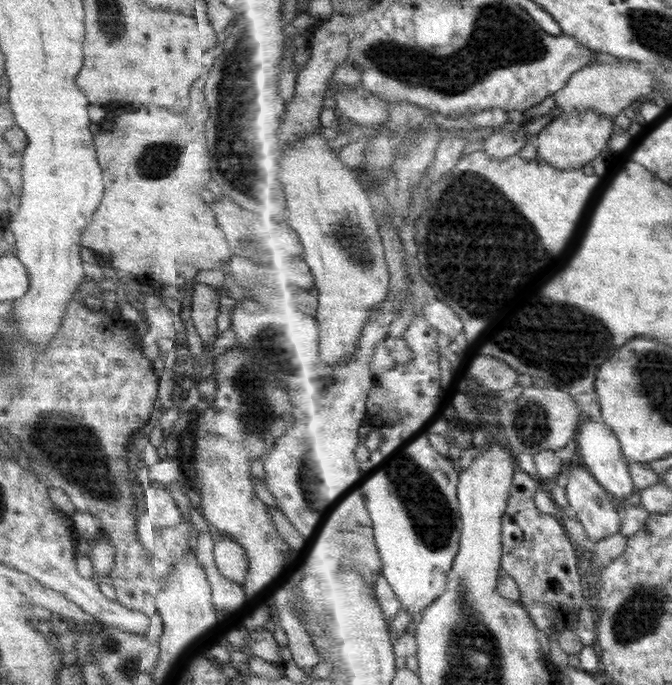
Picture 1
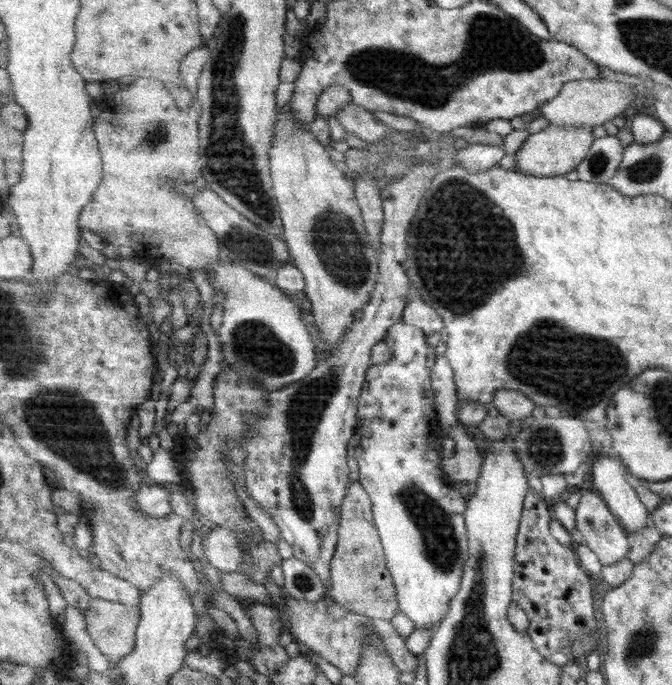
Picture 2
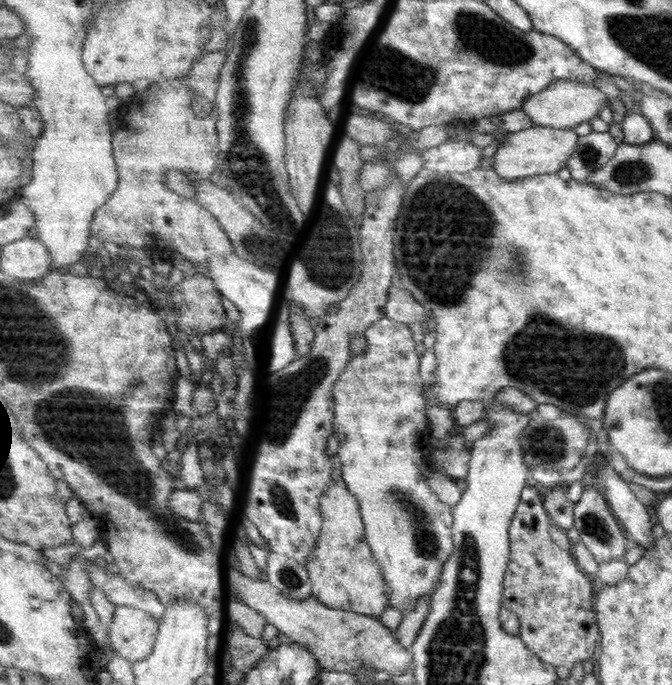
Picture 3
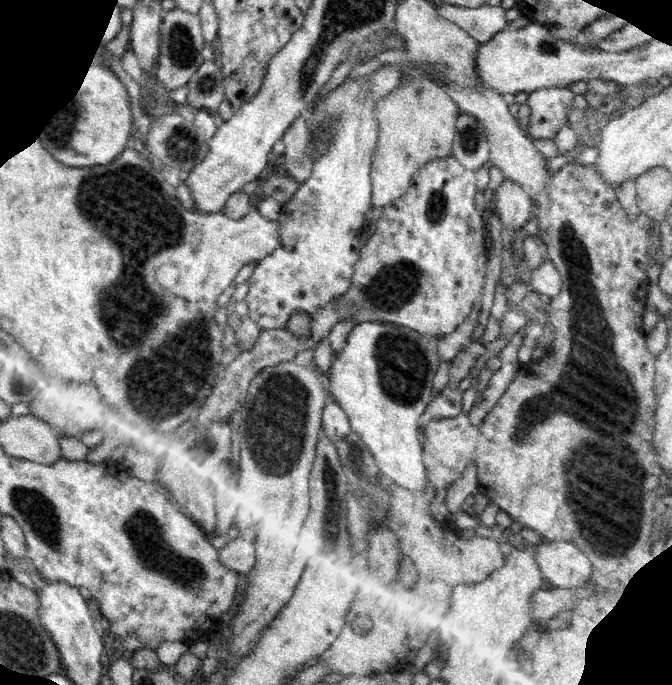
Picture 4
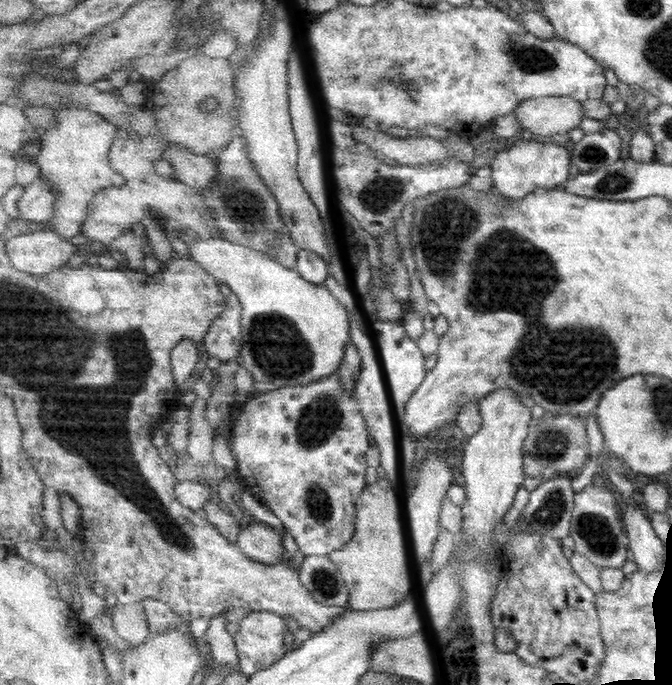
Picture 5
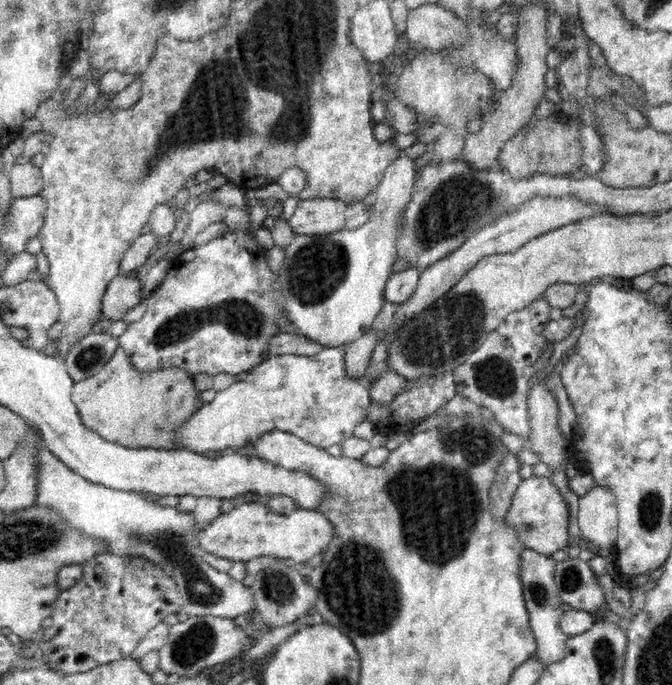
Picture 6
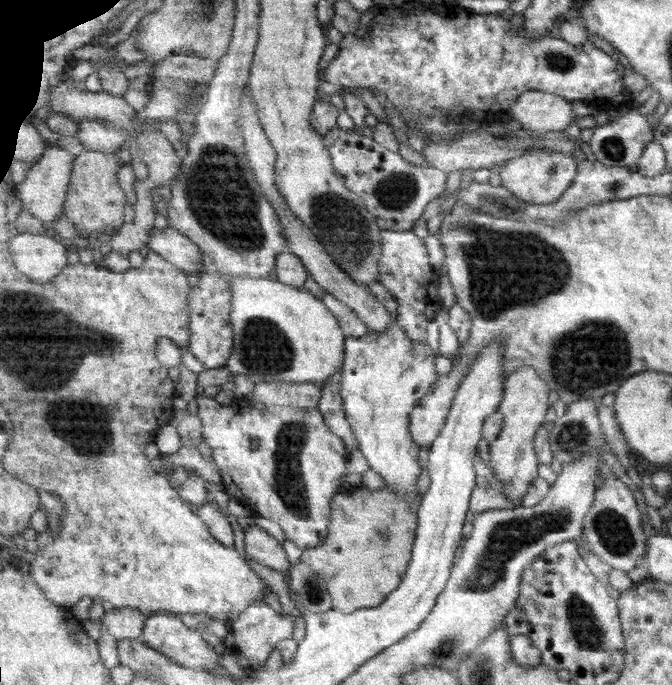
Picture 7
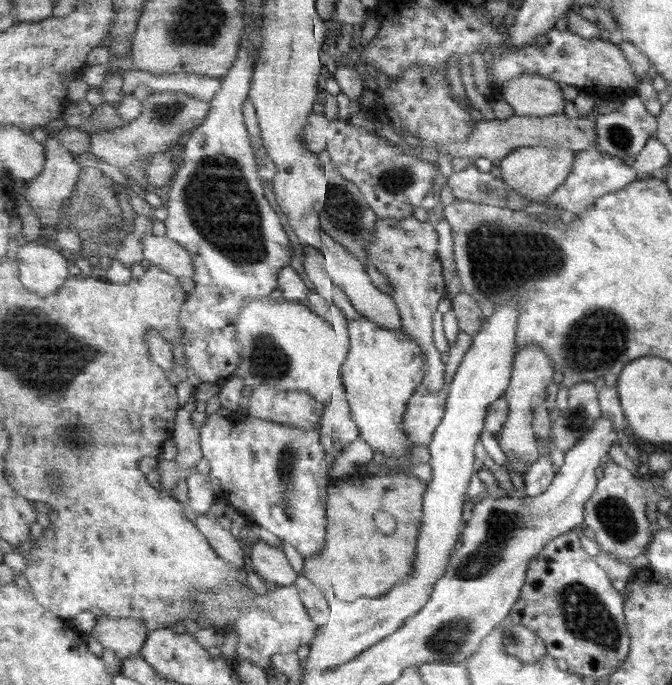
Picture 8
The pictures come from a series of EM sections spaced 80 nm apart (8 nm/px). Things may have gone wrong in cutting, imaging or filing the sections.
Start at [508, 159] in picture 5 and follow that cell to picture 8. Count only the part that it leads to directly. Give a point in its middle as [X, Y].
[537, 173]

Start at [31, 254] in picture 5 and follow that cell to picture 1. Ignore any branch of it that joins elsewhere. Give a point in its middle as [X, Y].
[11, 280]

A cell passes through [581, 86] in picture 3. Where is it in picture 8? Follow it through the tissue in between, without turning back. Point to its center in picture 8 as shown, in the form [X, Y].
[531, 95]

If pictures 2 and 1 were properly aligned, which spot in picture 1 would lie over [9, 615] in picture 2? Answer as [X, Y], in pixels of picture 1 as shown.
[25, 647]

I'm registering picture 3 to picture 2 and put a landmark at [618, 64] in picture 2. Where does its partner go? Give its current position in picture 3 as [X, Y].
[602, 60]

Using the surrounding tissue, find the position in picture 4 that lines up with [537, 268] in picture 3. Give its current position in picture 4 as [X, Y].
[110, 303]

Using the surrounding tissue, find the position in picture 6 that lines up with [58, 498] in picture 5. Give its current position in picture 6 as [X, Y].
[135, 87]

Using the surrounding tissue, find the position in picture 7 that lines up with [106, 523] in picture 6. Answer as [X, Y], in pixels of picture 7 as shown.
[476, 599]

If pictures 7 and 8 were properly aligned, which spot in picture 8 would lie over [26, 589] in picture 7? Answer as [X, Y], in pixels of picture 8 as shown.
[26, 601]

